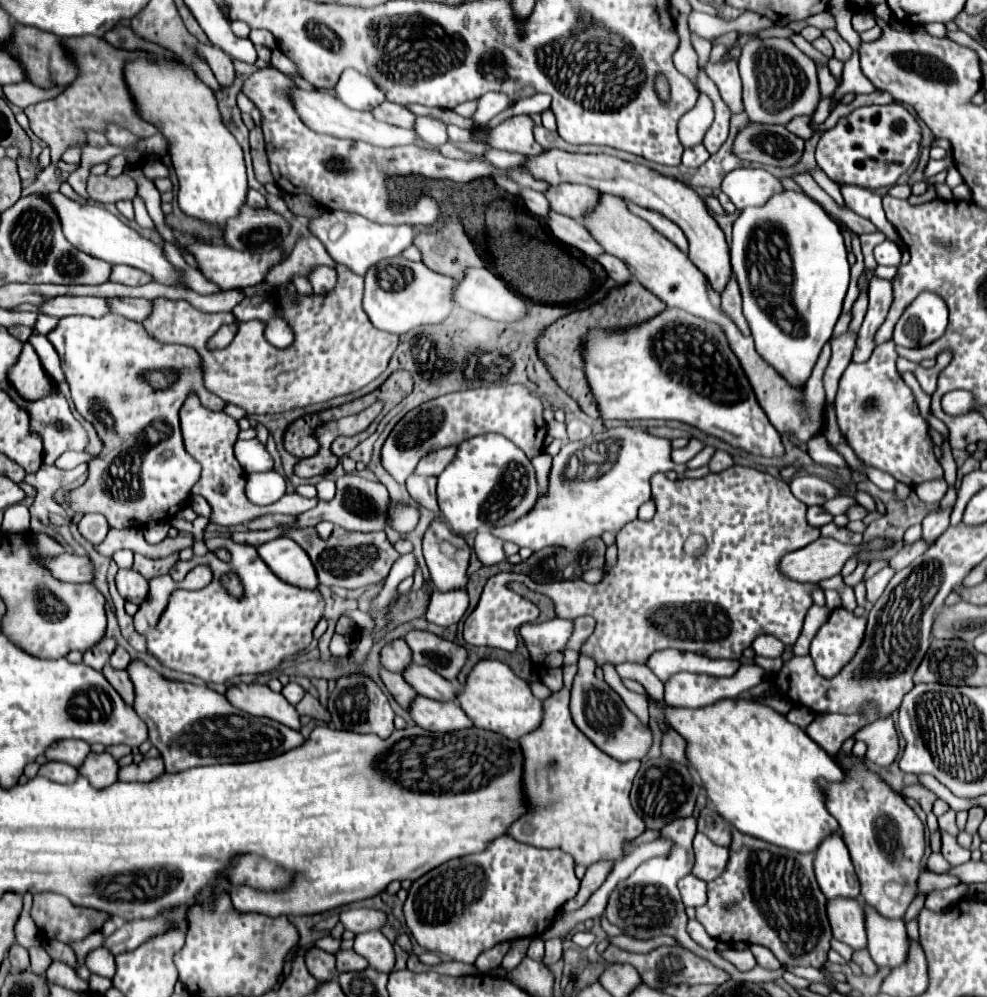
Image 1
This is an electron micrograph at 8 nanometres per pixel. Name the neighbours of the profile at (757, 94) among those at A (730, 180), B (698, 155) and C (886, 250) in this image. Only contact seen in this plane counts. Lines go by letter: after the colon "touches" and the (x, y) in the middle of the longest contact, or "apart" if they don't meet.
A: apart
B: apart
C: apart

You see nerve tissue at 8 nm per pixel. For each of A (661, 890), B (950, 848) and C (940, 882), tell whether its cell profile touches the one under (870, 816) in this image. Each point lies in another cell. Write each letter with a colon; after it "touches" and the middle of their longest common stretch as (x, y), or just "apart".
A: apart
B: apart
C: touches (917, 883)

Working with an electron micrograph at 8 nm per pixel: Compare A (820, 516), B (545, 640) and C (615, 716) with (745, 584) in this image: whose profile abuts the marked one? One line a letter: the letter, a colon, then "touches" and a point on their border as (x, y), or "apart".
A: touches (807, 521)
B: touches (565, 618)
C: touches (590, 656)

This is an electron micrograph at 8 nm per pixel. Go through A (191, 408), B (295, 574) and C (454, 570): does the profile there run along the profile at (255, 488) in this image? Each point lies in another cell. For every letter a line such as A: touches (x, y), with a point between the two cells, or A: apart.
A: touches (258, 504)
B: apart
C: apart

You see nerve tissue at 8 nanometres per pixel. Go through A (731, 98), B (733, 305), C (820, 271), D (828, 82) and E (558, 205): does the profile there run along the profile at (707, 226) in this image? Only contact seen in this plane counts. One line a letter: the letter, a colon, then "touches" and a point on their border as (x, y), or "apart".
A: apart
B: touches (727, 285)
C: touches (730, 261)
D: apart
E: touches (578, 183)

